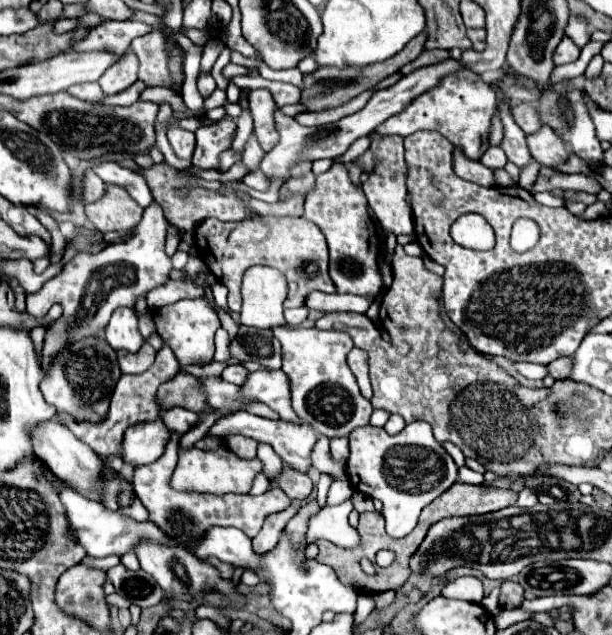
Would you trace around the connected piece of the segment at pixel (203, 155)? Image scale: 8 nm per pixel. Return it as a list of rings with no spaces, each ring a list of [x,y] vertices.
[[[221,119],[217,125],[199,127],[195,131],[197,145],[193,153],[193,165],[201,169],[217,169],[219,153],[231,147],[231,133],[235,131],[235,123],[231,119]]]

